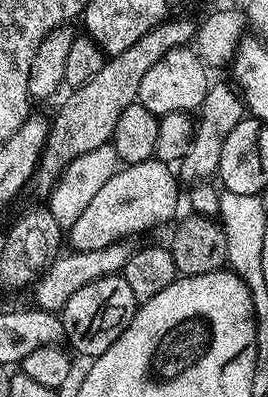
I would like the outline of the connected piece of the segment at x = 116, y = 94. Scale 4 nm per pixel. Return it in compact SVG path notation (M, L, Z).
M167 18L157 24L144 38L140 38L128 50L109 57L102 69L92 76L91 80L84 82L69 93L71 95L62 104L62 109L52 117L49 125L46 146L42 149L41 167L46 167L47 181L58 179L61 172L80 154L88 150L96 150L96 146L104 146L114 139L116 122L124 110L138 99L140 82L168 50L176 50L189 45L196 36L195 21L174 20Z

